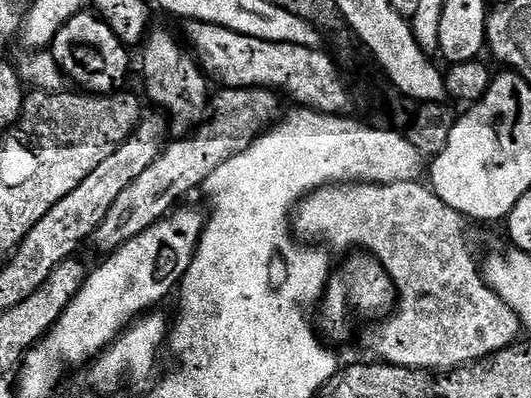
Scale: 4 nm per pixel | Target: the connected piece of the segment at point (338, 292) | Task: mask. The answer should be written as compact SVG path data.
M351 254L347 258L348 260L340 268L338 265L330 273L327 287L323 290L321 303L317 308L320 324L318 327L321 332L323 327L322 335L328 341L350 338L351 328L347 325L347 319L351 316L351 308L363 316L368 316L371 322L375 322L390 316L397 303L395 283L389 278L389 274L383 269L379 260L366 254Z

